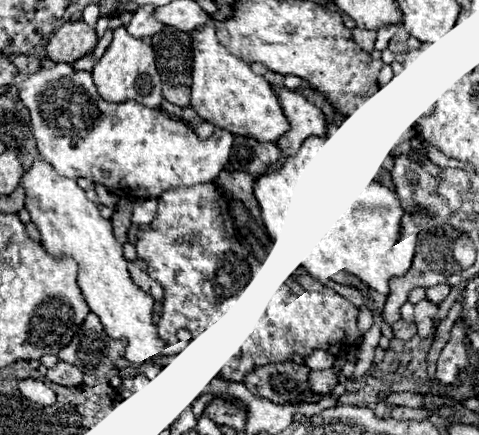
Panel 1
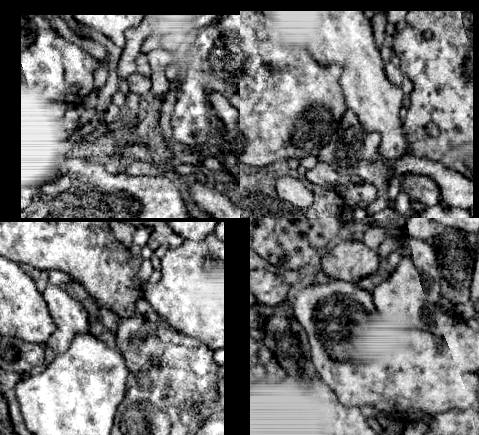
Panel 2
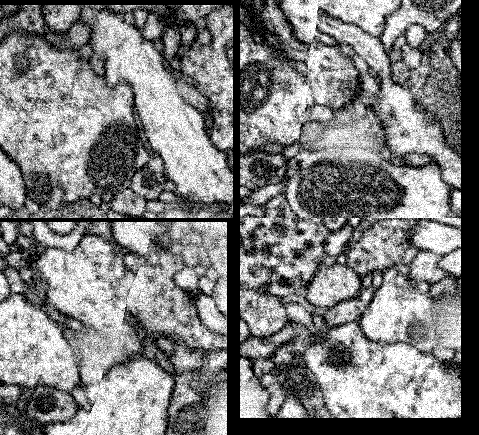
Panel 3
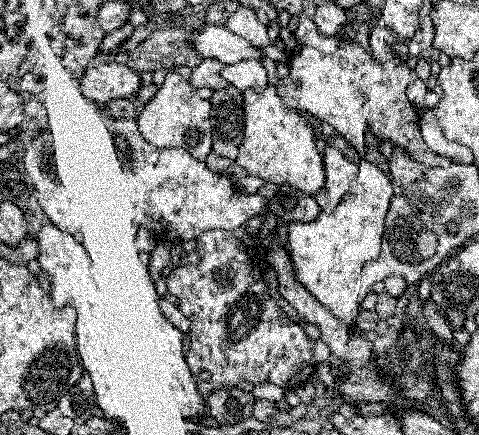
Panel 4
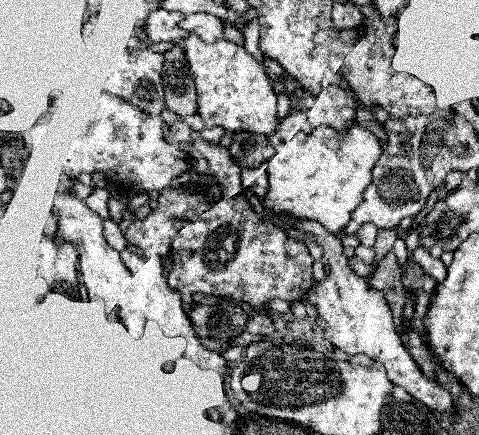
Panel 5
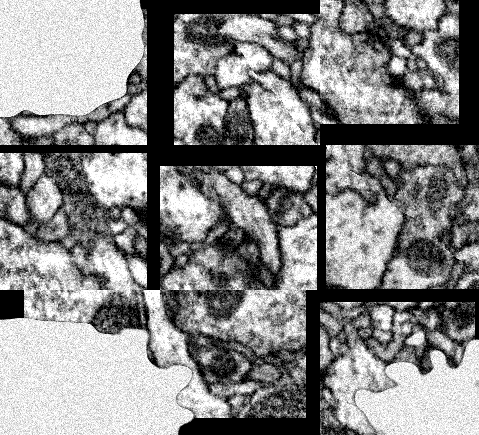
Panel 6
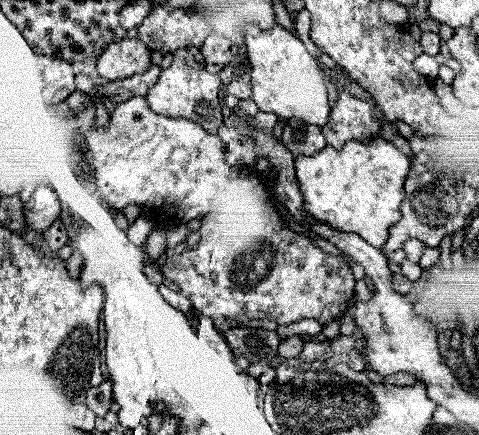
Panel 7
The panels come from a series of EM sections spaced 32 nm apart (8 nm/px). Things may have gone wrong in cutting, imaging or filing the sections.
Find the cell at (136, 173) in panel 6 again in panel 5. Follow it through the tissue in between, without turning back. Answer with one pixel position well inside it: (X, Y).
(90, 131)

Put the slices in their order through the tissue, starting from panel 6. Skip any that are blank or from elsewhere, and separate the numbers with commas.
6, 5, 7, 3, 4, 1, 2

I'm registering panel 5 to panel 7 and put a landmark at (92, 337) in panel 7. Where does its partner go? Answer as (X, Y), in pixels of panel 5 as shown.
(74, 294)

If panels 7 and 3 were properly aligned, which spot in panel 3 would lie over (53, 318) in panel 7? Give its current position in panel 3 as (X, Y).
(86, 112)

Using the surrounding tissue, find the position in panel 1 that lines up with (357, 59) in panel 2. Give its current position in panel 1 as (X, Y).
(97, 259)

